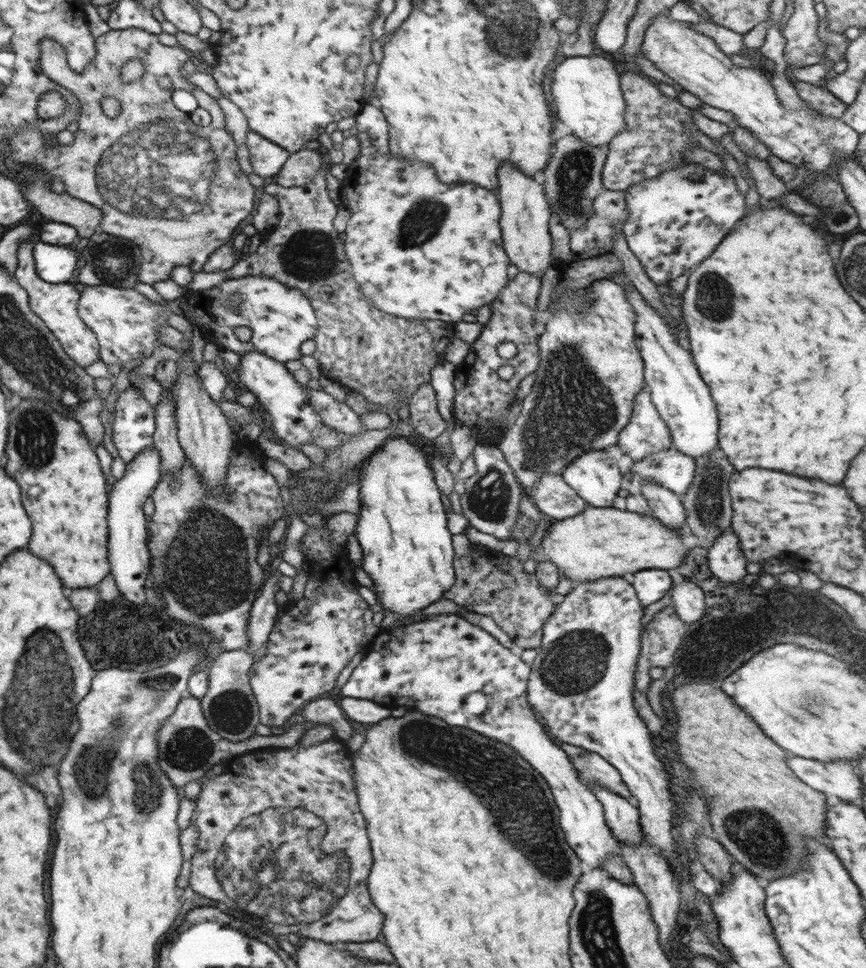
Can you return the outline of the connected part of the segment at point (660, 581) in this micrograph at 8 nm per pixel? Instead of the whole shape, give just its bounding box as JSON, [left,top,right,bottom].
[631,569,673,607]

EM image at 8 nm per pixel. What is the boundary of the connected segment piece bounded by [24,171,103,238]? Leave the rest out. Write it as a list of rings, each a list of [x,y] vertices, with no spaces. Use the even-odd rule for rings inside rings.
[[[35,171],[24,188],[26,188],[26,198],[43,216],[54,222],[73,226],[80,238],[90,238],[100,232],[103,212],[66,192],[54,193],[50,182],[44,181],[42,172]]]

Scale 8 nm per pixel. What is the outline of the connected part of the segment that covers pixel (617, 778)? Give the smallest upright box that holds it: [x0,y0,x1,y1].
[570,751,632,799]

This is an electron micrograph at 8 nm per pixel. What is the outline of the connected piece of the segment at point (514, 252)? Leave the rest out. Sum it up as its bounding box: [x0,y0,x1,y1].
[497,164,552,277]

